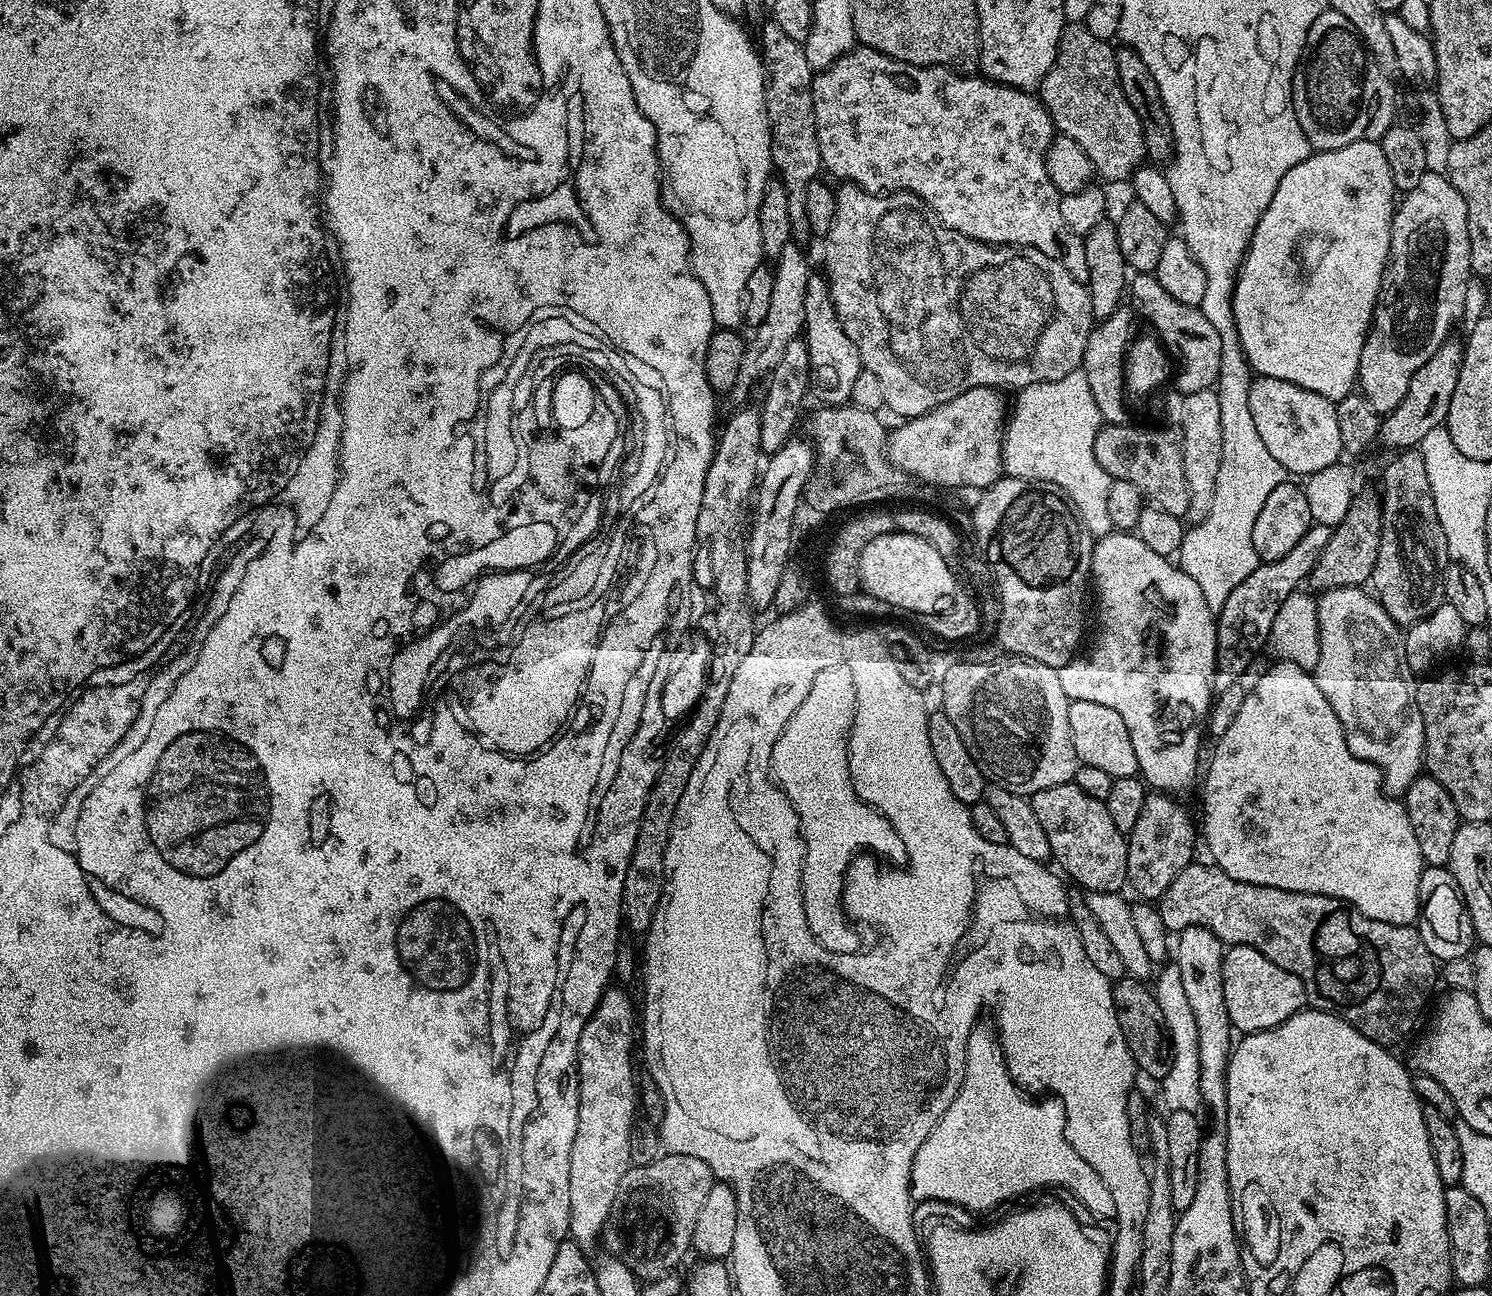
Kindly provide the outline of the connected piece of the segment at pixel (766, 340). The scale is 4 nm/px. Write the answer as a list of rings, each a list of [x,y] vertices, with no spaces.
[[[795,241],[787,243],[782,254],[775,259],[769,311],[760,325],[754,328],[756,337],[747,341],[742,358],[742,370],[738,370],[735,395],[746,395],[755,386],[756,379],[760,377],[762,380],[771,375],[780,359],[786,354],[786,347],[789,346],[790,342],[796,340],[803,331],[806,284],[812,275],[812,269],[810,269],[808,260],[800,248],[801,245]]]

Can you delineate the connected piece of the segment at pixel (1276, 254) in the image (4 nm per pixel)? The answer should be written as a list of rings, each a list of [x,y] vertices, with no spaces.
[[[1375,140],[1350,142],[1350,146],[1342,146],[1329,152],[1313,151],[1312,155],[1298,162],[1294,170],[1286,170],[1282,182],[1278,182],[1278,190],[1274,190],[1274,198],[1270,198],[1270,206],[1266,206],[1262,218],[1258,218],[1258,226],[1252,232],[1252,241],[1248,243],[1248,251],[1236,277],[1236,289],[1232,291],[1232,313],[1236,333],[1253,373],[1294,382],[1314,394],[1322,394],[1322,398],[1333,402],[1353,391],[1358,380],[1364,341],[1367,340],[1374,324],[1374,313],[1378,308],[1376,299],[1382,295],[1380,283],[1388,261],[1392,213],[1396,211],[1397,203],[1398,191],[1394,179],[1391,178],[1389,163]]]

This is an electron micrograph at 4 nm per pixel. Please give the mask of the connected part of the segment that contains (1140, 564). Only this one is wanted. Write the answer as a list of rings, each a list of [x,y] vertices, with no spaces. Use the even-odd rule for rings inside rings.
[[[1113,530],[1099,537],[1091,545],[1092,550],[1092,571],[1090,573],[1091,583],[1096,588],[1096,604],[1100,607],[1100,633],[1092,644],[1092,649],[1083,656],[1077,654],[1072,657],[1069,664],[1059,669],[1062,690],[1067,694],[1069,701],[1085,700],[1086,702],[1098,702],[1101,706],[1110,706],[1110,710],[1118,710],[1122,722],[1126,722],[1126,730],[1130,730],[1130,743],[1134,745],[1134,758],[1138,758],[1138,772],[1145,785],[1149,789],[1166,792],[1169,794],[1180,794],[1192,783],[1197,783],[1196,767],[1200,764],[1200,739],[1206,736],[1205,724],[1208,713],[1214,703],[1214,689],[1212,676],[1216,672],[1216,618],[1206,606],[1206,598],[1199,588],[1198,582],[1190,578],[1179,568],[1169,557],[1162,554],[1154,554],[1146,542],[1142,542],[1128,530]]]

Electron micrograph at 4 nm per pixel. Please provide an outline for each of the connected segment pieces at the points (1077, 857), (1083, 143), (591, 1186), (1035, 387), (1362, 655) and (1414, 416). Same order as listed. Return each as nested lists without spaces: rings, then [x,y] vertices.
[[[1069,782],[1038,790],[1030,801],[1050,842],[1051,859],[1060,863],[1059,871],[1069,881],[1077,880],[1089,893],[1120,892],[1128,884],[1128,842],[1125,833],[1114,826],[1103,800],[1090,798]]]
[[[1084,22],[1065,23],[1060,35],[1060,45],[1056,47],[1054,62],[1040,83],[1038,99],[1048,111],[1053,129],[1059,135],[1073,139],[1085,151],[1097,177],[1100,175],[1108,180],[1127,181],[1133,172],[1145,163],[1147,150],[1143,142],[1142,123],[1119,86],[1113,45],[1090,34]]]
[[[620,986],[609,987],[598,1002],[594,1014],[586,1022],[576,1051],[574,1076],[580,1079],[578,1087],[578,1130],[570,1150],[570,1226],[571,1239],[581,1246],[589,1246],[601,1239],[608,1215],[614,1206],[618,1186],[633,1167],[630,1158],[630,1130],[636,1112],[636,1072],[632,1069],[632,1047],[638,1044],[638,1012],[632,1009],[632,1000]]]
[[[1083,370],[1054,382],[1038,382],[1015,393],[1016,405],[1011,405],[1010,415],[1004,430],[1004,470],[1009,476],[1031,480],[1042,484],[1053,484],[1063,490],[1064,495],[1076,509],[1083,527],[1098,526],[1110,522],[1110,510],[1106,510],[1106,498],[1113,479],[1098,466],[1094,458],[1094,442],[1102,427],[1100,411],[1090,394],[1090,382],[1086,382]]]
[[[1363,587],[1330,588],[1319,593],[1316,600],[1320,653],[1314,675],[1318,690],[1326,694],[1326,702],[1342,722],[1342,734],[1350,754],[1369,760],[1380,767],[1384,775],[1384,791],[1390,796],[1403,797],[1404,792],[1421,776],[1424,768],[1424,723],[1416,701],[1417,677],[1407,664],[1405,637],[1381,606],[1375,595],[1364,593]]]
[[[1449,338],[1443,346],[1434,350],[1418,370],[1410,378],[1410,386],[1406,386],[1406,398],[1398,402],[1393,412],[1387,413],[1380,422],[1379,443],[1392,450],[1412,450],[1430,434],[1430,430],[1441,427],[1447,421],[1450,410],[1450,398],[1454,398],[1454,390],[1458,386],[1458,374],[1464,365],[1464,344]]]

